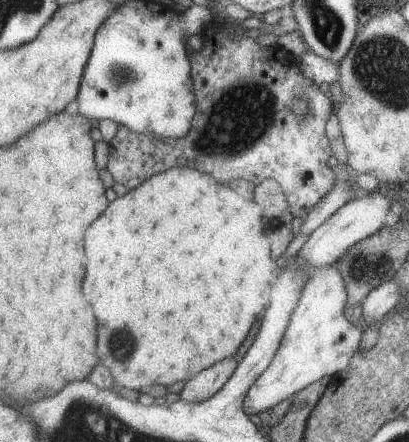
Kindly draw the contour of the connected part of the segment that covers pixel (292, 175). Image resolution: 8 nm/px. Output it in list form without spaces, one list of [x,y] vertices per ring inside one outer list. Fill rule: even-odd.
[[[211,20],[206,24],[203,30],[203,46],[201,50],[195,51],[190,49],[190,63],[191,63],[191,74],[194,80],[194,93],[196,94],[196,102],[193,106],[195,112],[193,113],[191,128],[189,132],[182,137],[172,138],[159,138],[144,135],[141,133],[133,132],[129,128],[119,125],[116,136],[110,141],[110,151],[108,156],[107,170],[112,174],[114,181],[123,184],[129,189],[134,189],[139,186],[144,180],[147,180],[150,176],[157,173],[165,172],[173,167],[189,167],[200,170],[202,173],[213,176],[215,180],[226,185],[235,179],[243,179],[247,182],[253,183],[255,186],[261,184],[266,178],[272,178],[282,186],[285,196],[288,198],[288,205],[295,218],[297,224],[304,222],[309,216],[309,211],[333,188],[335,180],[334,170],[327,166],[327,161],[331,158],[332,148],[326,135],[326,124],[329,117],[335,112],[336,104],[332,101],[329,93],[323,93],[319,86],[315,84],[311,79],[302,75],[302,68],[300,64],[294,58],[289,56],[289,53],[276,45],[273,47],[261,46],[259,44],[259,38],[265,34],[260,29],[247,29],[242,35],[234,35],[231,29],[228,29],[226,22],[221,20]],[[296,97],[305,97],[310,99],[311,113],[303,116],[303,118],[297,118],[294,112],[290,109],[292,103],[296,100]]]

